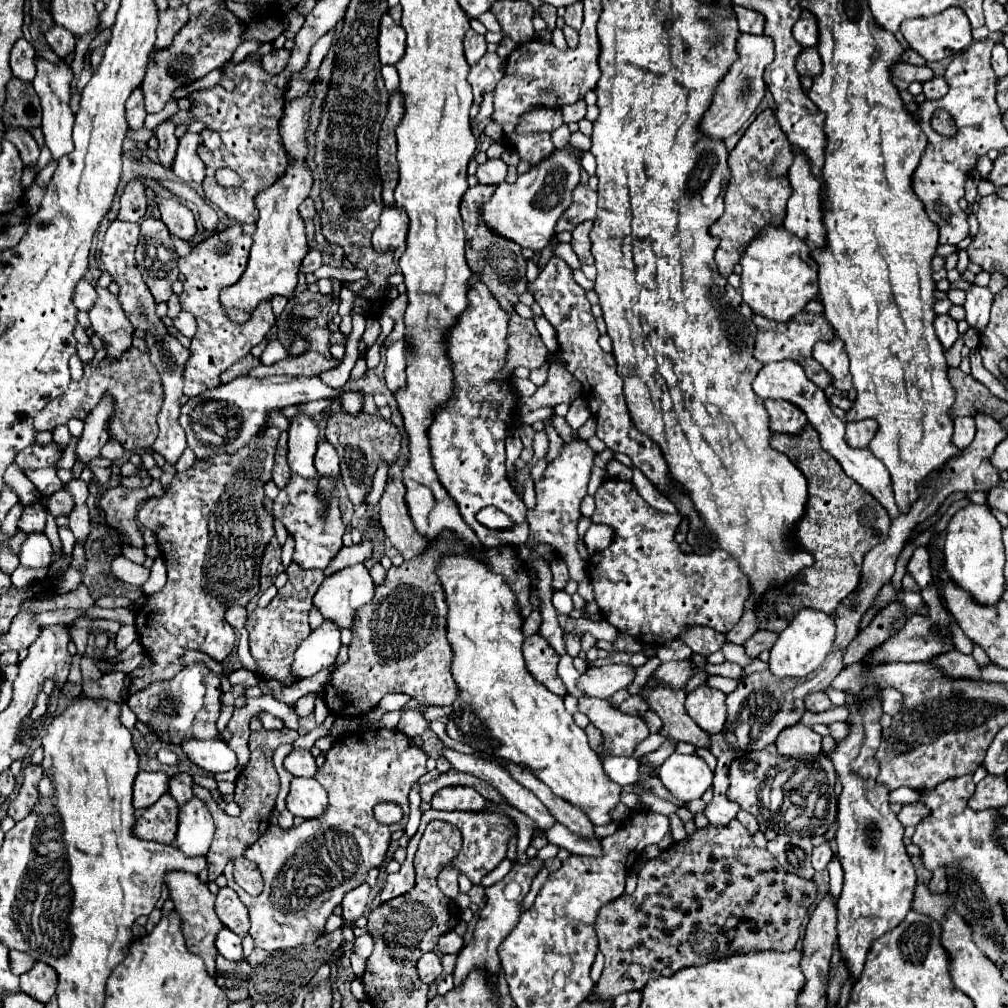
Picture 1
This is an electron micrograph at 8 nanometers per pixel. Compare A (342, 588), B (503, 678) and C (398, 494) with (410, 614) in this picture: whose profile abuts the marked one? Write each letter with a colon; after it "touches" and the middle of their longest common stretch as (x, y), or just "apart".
A: touches (362, 606)
B: touches (447, 637)
C: touches (414, 557)

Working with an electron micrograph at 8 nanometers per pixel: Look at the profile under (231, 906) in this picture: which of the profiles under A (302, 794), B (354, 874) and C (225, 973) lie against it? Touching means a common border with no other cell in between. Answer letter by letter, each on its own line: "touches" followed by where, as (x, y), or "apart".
A: apart
B: touches (243, 904)
C: apart

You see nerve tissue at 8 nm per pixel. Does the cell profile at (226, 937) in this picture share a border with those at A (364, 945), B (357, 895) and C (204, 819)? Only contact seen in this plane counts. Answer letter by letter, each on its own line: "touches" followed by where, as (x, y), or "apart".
A: apart
B: apart
C: apart

